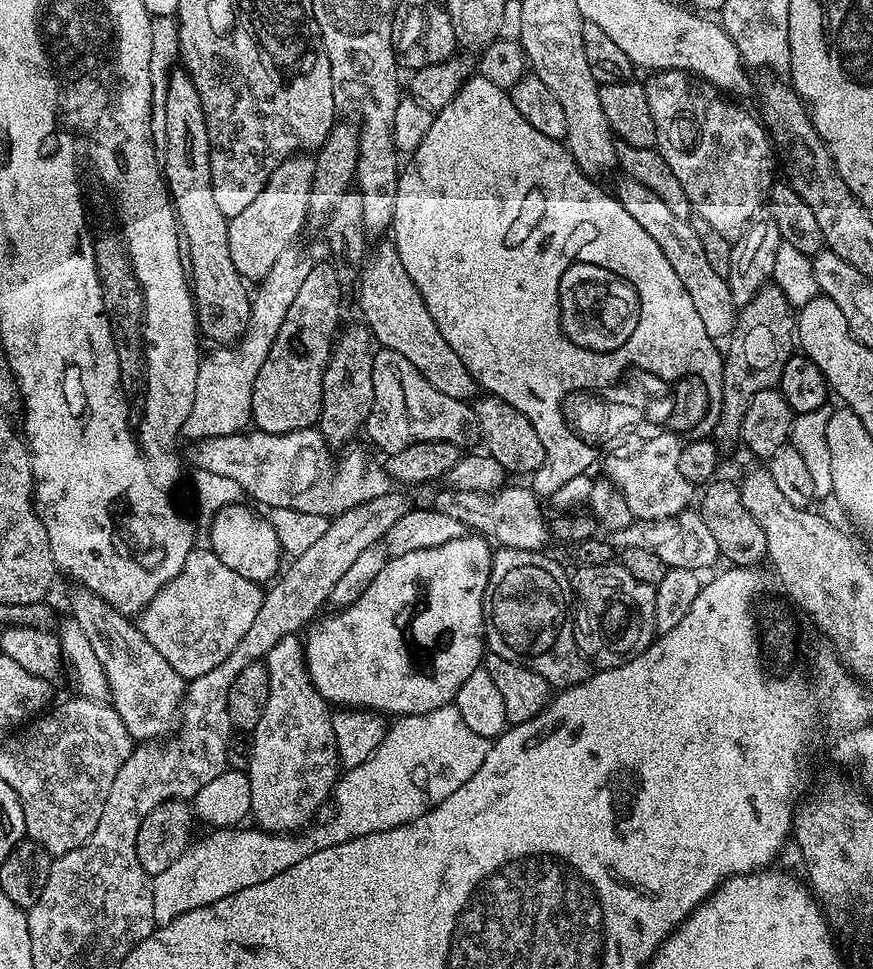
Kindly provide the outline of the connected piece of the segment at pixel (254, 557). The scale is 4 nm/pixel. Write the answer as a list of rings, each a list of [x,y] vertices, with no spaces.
[[[244,502],[222,506],[213,514],[211,523],[207,525],[207,547],[230,570],[242,574],[242,578],[250,578],[257,582],[272,582],[281,571],[280,556],[282,549],[278,542],[278,534],[274,534],[274,523],[255,512],[255,507],[247,508]]]

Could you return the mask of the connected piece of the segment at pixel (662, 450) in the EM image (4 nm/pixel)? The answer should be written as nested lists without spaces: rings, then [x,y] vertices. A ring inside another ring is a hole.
[[[671,430],[656,433],[646,440],[628,445],[624,451],[625,458],[608,458],[602,465],[603,471],[608,471],[605,472],[607,479],[613,480],[622,490],[626,506],[630,506],[633,517],[638,520],[670,518],[687,509],[694,500],[694,485],[684,477],[678,466],[681,437]]]

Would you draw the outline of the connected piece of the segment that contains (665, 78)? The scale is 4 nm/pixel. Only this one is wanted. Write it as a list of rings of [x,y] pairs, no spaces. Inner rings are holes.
[[[666,68],[649,76],[652,77],[645,79],[643,86],[646,102],[650,102],[650,114],[654,114],[656,148],[662,158],[666,158],[670,170],[674,170],[678,182],[682,182],[682,190],[686,190],[686,198],[690,198],[693,213],[706,218],[706,222],[710,222],[710,226],[714,226],[722,238],[730,242],[742,238],[746,226],[765,207],[766,197],[774,183],[774,144],[765,125],[755,115],[752,117],[746,109],[731,104],[727,95],[701,76],[679,72],[676,68]]]

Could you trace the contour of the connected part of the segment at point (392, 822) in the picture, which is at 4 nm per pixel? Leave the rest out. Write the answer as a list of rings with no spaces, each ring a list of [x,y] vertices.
[[[452,704],[442,706],[438,710],[430,710],[426,714],[399,717],[389,727],[374,755],[362,766],[349,768],[339,777],[330,797],[332,813],[329,814],[328,820],[321,819],[313,823],[303,834],[266,832],[255,826],[218,828],[209,831],[209,836],[204,836],[201,840],[199,837],[189,844],[182,858],[178,858],[178,862],[172,863],[153,879],[154,918],[157,925],[169,924],[174,918],[190,910],[210,906],[210,902],[218,902],[218,898],[238,894],[238,890],[258,886],[258,882],[266,882],[266,878],[274,878],[274,874],[282,874],[282,870],[290,870],[290,866],[302,862],[302,858],[326,846],[338,846],[342,842],[350,842],[366,834],[390,830],[394,826],[402,826],[426,814],[434,806],[446,802],[446,798],[450,798],[450,794],[454,794],[458,786],[474,778],[478,766],[482,766],[486,758],[489,747],[489,737],[474,734],[474,730],[466,726],[462,714]]]

